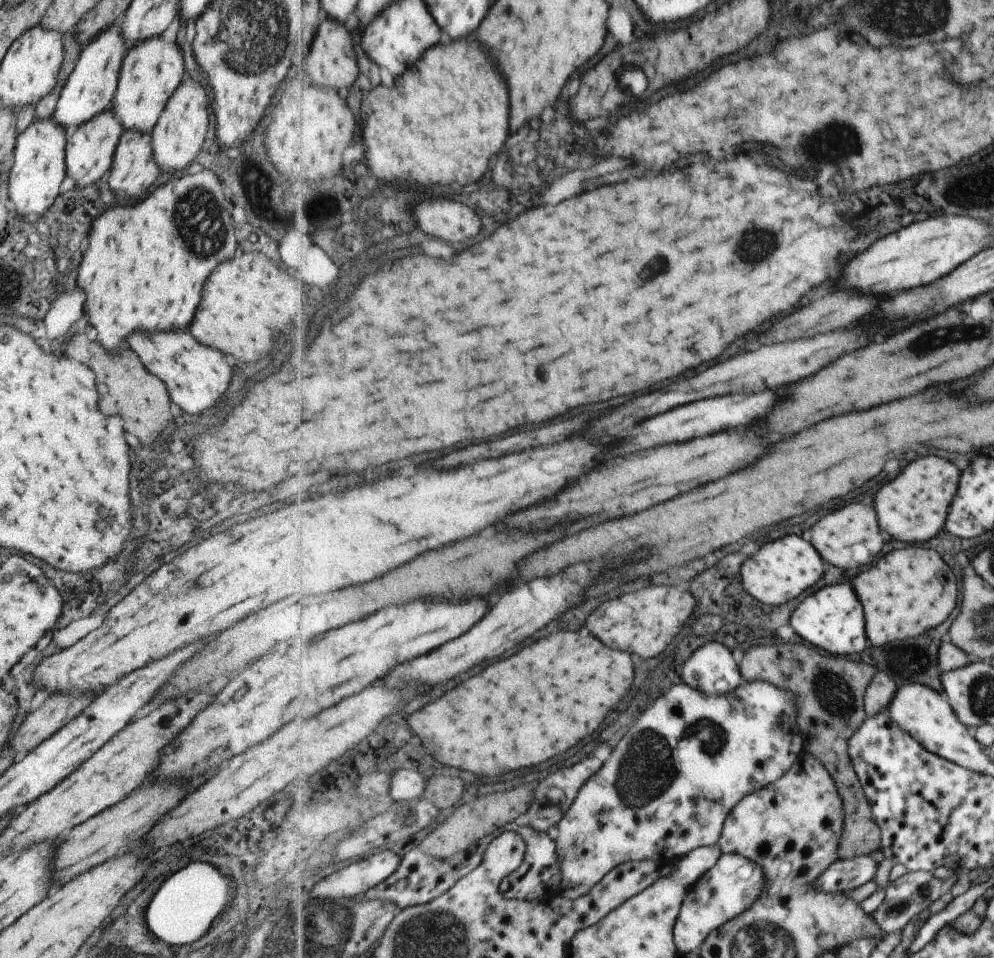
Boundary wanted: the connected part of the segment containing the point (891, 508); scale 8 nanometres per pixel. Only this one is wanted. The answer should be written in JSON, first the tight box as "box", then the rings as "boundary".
{"box":[875,456,959,544],"boundary":[[[923,456],[907,466],[893,482],[885,484],[875,498],[881,528],[907,544],[927,542],[945,528],[951,502],[959,492],[959,468],[939,456]]]}

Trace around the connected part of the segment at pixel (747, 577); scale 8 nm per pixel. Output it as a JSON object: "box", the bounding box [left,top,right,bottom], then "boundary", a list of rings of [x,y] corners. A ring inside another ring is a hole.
{"box":[742,534,826,606],"boundary":[[[795,534],[765,544],[743,564],[742,580],[746,593],[761,603],[777,606],[809,592],[823,578],[826,570],[825,560],[813,546],[811,541],[807,542]]]}

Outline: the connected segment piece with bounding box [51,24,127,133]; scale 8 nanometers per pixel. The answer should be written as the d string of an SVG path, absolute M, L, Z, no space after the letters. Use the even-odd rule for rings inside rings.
M118 24L105 28L82 48L73 70L69 72L63 88L59 90L59 98L57 98L51 114L55 124L63 126L69 133L71 130L79 128L81 124L85 124L87 120L95 118L95 114L108 109L109 102L115 94L119 64L121 64L126 50Z

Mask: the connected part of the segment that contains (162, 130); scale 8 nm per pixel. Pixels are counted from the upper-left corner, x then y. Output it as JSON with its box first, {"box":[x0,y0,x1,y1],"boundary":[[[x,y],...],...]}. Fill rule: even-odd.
{"box":[150,76,209,172],"boundary":[[[183,76],[150,131],[151,158],[155,160],[157,168],[163,168],[165,172],[169,172],[169,170],[177,172],[177,170],[187,168],[197,156],[197,152],[200,151],[203,144],[203,138],[207,134],[207,102],[209,100],[207,100],[201,84]]]}

